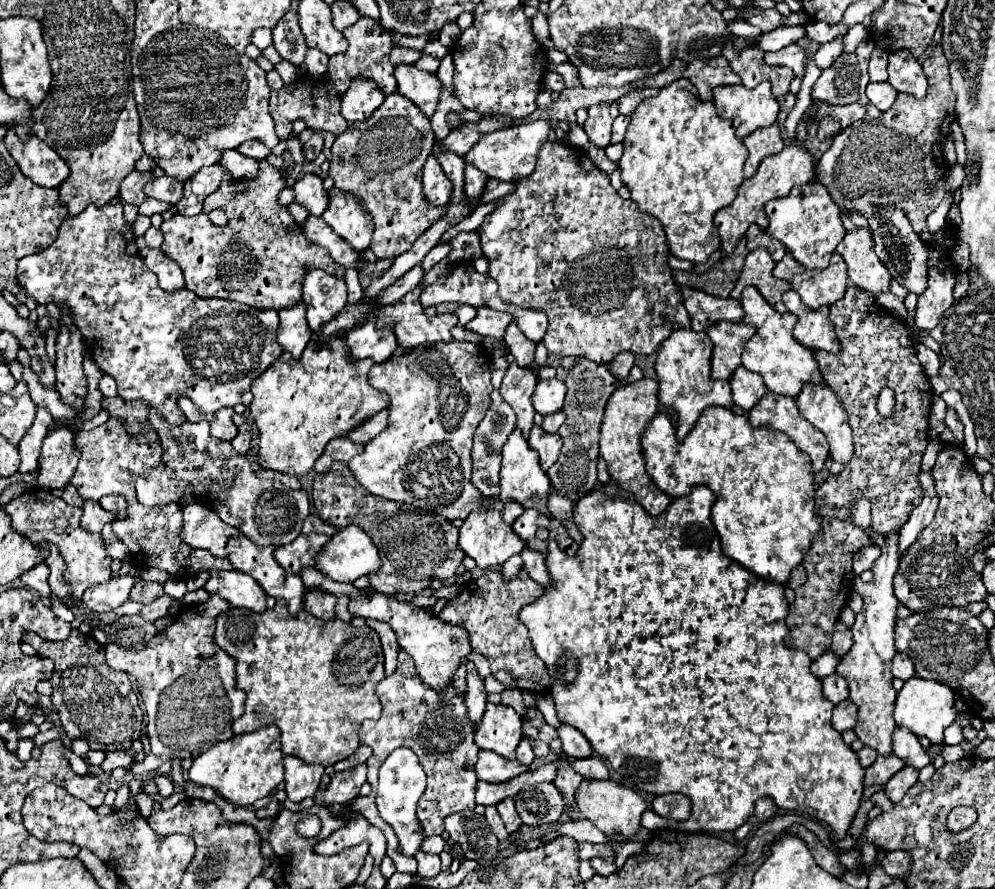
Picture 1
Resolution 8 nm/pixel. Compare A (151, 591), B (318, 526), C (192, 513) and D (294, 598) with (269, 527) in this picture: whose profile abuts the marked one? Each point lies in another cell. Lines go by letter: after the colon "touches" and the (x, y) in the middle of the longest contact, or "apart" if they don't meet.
A: apart
B: touches (302, 522)
C: touches (215, 512)
D: touches (256, 542)

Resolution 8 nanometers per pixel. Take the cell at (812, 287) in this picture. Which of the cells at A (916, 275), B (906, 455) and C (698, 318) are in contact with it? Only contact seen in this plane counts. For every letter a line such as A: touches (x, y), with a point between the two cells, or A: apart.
A: apart
B: touches (840, 298)
C: apart

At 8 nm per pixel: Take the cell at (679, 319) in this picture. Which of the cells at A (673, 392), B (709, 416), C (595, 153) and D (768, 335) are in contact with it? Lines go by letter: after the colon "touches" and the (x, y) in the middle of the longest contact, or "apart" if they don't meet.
A: touches (671, 334)
B: apart
C: touches (594, 162)
D: apart

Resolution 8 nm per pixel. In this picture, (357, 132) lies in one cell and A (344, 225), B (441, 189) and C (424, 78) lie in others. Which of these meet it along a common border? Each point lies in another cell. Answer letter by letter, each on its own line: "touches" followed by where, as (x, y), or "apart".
A: touches (360, 209)
B: touches (422, 186)
C: touches (413, 102)

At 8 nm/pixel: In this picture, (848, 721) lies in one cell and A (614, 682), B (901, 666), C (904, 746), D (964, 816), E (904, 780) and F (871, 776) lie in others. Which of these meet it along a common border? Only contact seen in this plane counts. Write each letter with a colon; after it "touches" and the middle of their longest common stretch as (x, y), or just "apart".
A: touches (831, 721)
B: apart
C: apart
D: apart
E: apart
F: apart

